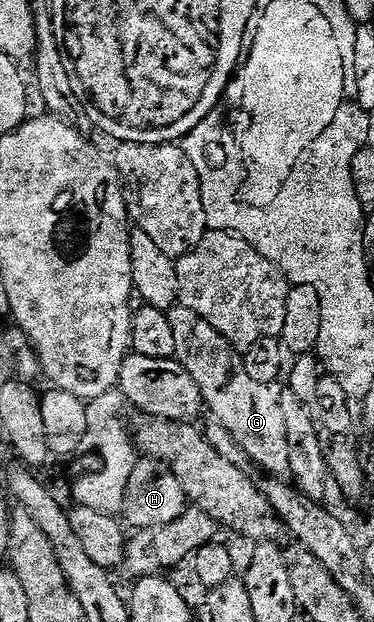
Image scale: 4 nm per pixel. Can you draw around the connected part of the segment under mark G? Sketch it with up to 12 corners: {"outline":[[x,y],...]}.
{"outline":[[200,313],[168,314],[174,359],[251,464],[289,476],[279,392]]}

